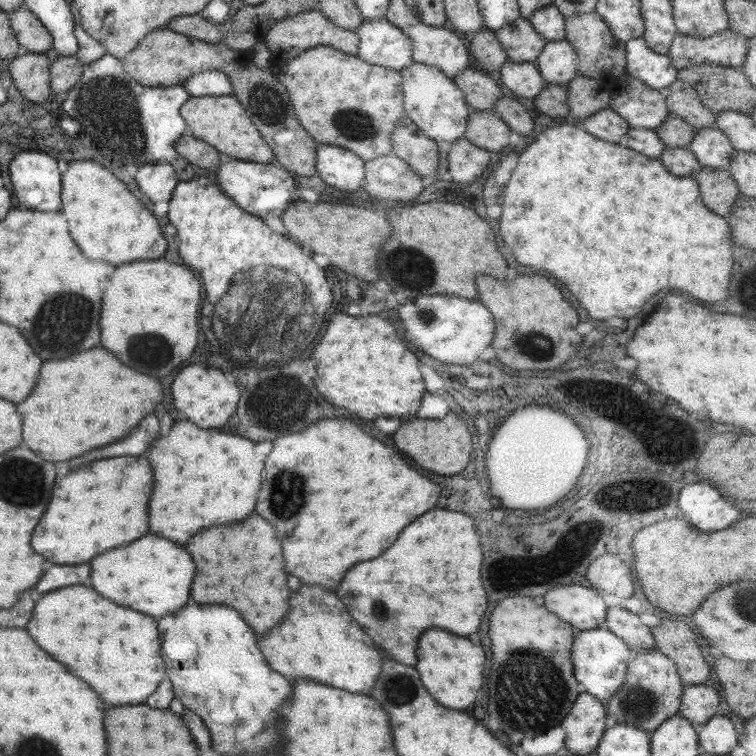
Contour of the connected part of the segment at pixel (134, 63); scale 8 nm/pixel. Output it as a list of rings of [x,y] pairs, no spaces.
[[[161,28],[161,29],[155,29],[151,31],[149,34],[145,35],[139,43],[137,43],[137,46],[127,54],[127,56],[123,57],[122,66],[123,70],[127,72],[128,76],[133,78],[133,80],[139,82],[141,86],[175,86],[175,85],[181,85],[185,82],[185,79],[189,78],[191,75],[194,75],[195,73],[200,73],[203,71],[210,71],[210,70],[216,70],[221,71],[225,73],[228,76],[228,79],[231,83],[231,92],[233,95],[236,96],[236,99],[239,101],[239,104],[243,107],[243,110],[245,110],[246,115],[249,117],[249,120],[253,123],[253,126],[257,128],[259,131],[259,134],[261,135],[261,138],[267,143],[267,145],[270,146],[270,149],[272,150],[273,156],[275,161],[277,163],[280,163],[280,166],[283,166],[285,168],[285,171],[288,171],[291,174],[295,174],[297,176],[313,176],[313,174],[316,173],[315,171],[315,165],[316,165],[316,152],[317,152],[317,143],[307,134],[306,130],[303,130],[301,126],[299,126],[299,122],[295,120],[296,116],[293,110],[291,110],[292,106],[290,103],[290,99],[288,98],[286,91],[283,90],[283,86],[279,88],[277,84],[277,80],[273,78],[272,73],[269,70],[259,70],[255,64],[253,64],[253,60],[251,60],[251,55],[253,55],[250,52],[250,60],[249,60],[249,52],[244,52],[244,50],[233,50],[233,48],[229,48],[229,46],[225,46],[222,42],[219,43],[209,43],[209,42],[203,42],[200,40],[197,40],[196,38],[191,38],[189,36],[185,36],[182,34],[177,34],[176,32],[170,31],[167,28]]]

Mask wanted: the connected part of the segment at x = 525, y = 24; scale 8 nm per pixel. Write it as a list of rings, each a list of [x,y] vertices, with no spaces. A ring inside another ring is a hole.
[[[516,18],[494,31],[508,60],[514,63],[534,62],[546,40],[531,26],[528,19]]]

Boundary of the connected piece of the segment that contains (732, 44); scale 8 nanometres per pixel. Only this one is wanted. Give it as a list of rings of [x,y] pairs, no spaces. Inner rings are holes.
[[[729,28],[707,38],[676,33],[666,55],[676,70],[703,63],[737,69],[745,60],[747,47],[747,38]]]

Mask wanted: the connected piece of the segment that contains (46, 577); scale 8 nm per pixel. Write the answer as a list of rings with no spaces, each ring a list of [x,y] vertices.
[[[89,564],[53,566],[39,578],[39,582],[35,584],[35,590],[43,594],[43,592],[51,592],[63,586],[73,586],[73,584],[89,586]]]

